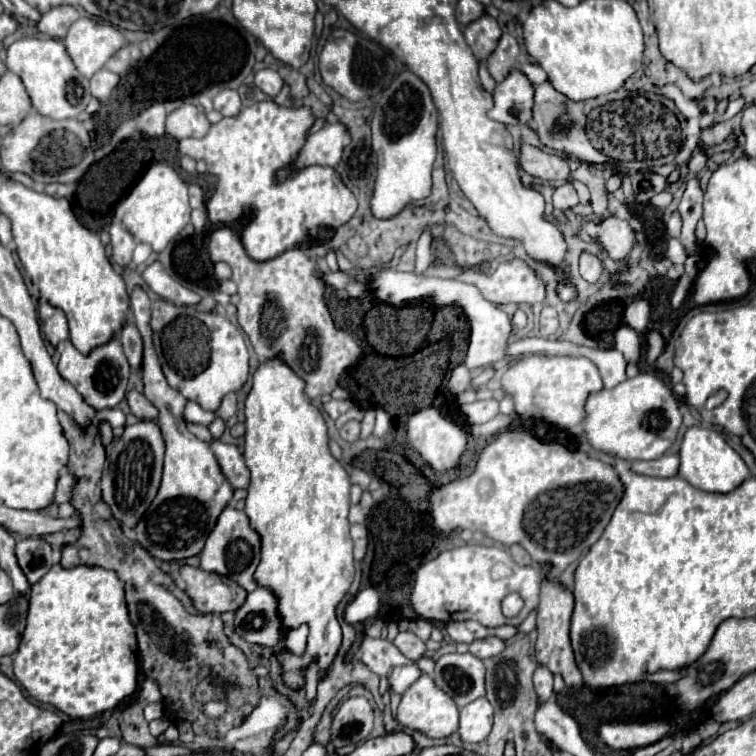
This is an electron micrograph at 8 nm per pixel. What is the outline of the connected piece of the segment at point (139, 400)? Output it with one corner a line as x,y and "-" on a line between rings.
130,390
126,394
126,400
128,400
128,406
132,410
132,414
140,420
154,420
158,416
158,410
146,400
144,394
136,392
136,390

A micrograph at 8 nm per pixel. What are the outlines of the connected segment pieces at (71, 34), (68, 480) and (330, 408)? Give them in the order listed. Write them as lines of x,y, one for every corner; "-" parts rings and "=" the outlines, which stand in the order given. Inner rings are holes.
94,18
76,20
62,42
74,66
86,78
92,78
98,70
102,70
110,56
126,44
118,28
96,22
=
62,468
58,484
56,484
56,492
54,492
54,502
56,504
68,502
72,496
72,486
74,486
74,476
66,468
=
330,400
330,402
326,402
324,404
324,410
326,410
326,414
332,418
332,420
336,420
340,414
344,414
348,408
352,408
352,402
344,402
344,400

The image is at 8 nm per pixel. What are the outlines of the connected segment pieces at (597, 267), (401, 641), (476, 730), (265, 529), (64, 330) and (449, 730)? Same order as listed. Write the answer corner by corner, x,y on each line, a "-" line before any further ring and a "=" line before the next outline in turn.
582,254
580,258
580,274
584,280
588,282
598,282
600,274
602,274
602,264
598,258
594,258
592,254
=
400,632
394,640
394,646
414,662
424,656
424,642
412,632
=
478,698
460,710
460,736
462,742
482,742
492,728
494,708
486,698
=
280,356
266,360
254,372
252,390
246,398
244,458
250,470
244,512
262,542
254,580
274,592
284,628
306,624
310,630
306,650
300,656
286,648
274,650
282,668
282,682
290,690
300,690
310,664
316,662
318,676
326,676
342,646
336,606
354,580
352,538
348,532
350,478
328,450
326,422
304,396
304,382
=
40,300
38,316
40,316
40,328
52,346
58,346
64,340
68,340
68,322
60,308
54,308
46,300
=
422,674
404,694
398,706
398,714
396,720
400,722
402,728
408,730
418,730
422,734
426,734
428,738
440,740
440,738
448,738
450,734
454,734
458,730
458,708
454,704
454,700
442,692
434,680
426,674

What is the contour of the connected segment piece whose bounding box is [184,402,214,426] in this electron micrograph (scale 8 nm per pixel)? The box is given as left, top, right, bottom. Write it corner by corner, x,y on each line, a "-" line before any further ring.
188,402
188,404
186,404
186,410
184,410
184,416
186,416
186,420
188,422
196,422
196,424
206,426
206,416
214,416
214,414
210,414
210,412
202,410
196,402

